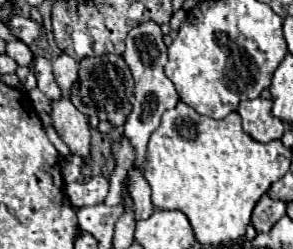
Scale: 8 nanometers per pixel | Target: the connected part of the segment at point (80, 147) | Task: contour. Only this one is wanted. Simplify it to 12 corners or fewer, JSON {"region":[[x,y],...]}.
{"region":[[69,99],[51,101],[55,131],[71,153],[87,157],[87,117]]}

